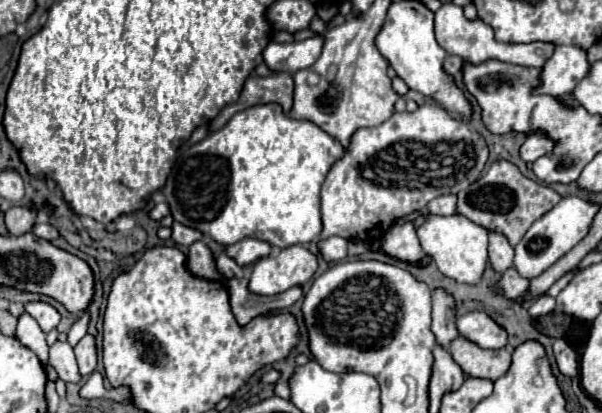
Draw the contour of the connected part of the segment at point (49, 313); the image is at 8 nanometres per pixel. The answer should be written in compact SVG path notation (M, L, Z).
M30 302L30 304L26 304L26 312L38 322L38 326L44 332L54 330L58 326L58 322L60 322L60 314L50 304L44 304L44 302Z

